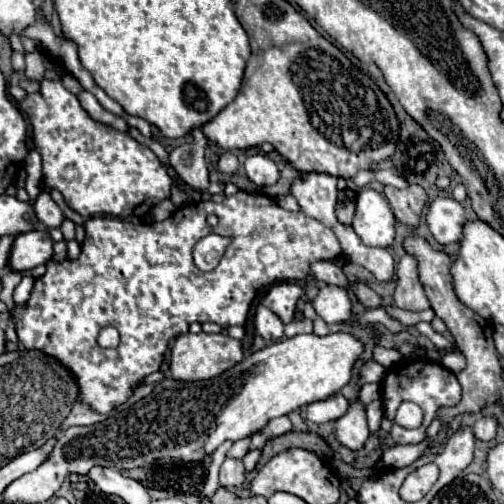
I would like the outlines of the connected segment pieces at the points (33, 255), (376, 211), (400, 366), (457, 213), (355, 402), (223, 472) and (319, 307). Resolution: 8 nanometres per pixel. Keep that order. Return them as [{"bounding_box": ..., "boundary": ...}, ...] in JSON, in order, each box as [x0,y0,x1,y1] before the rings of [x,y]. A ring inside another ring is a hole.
[{"bounding_box":[8,230,54,272],"boundary":[[[34,230],[16,236],[8,258],[10,270],[26,272],[40,264],[46,264],[52,256],[52,244],[54,242],[46,230]]]},{"bounding_box":[352,188,396,248],"boundary":[[[362,188],[356,196],[356,214],[352,220],[354,232],[366,246],[388,248],[394,242],[396,218],[382,192]]]},{"bounding_box":[382,360,462,444],"boundary":[[[400,360],[398,364],[394,364],[394,366],[388,370],[388,374],[386,374],[386,378],[384,378],[382,390],[384,390],[384,410],[386,410],[386,416],[388,416],[390,420],[394,420],[398,406],[400,406],[402,402],[406,402],[406,400],[408,400],[408,402],[416,402],[416,404],[422,408],[422,412],[424,412],[422,426],[418,426],[418,428],[414,428],[414,430],[406,430],[406,428],[398,426],[396,422],[392,424],[390,434],[392,434],[392,438],[394,438],[398,444],[410,444],[410,442],[414,444],[414,442],[420,442],[420,440],[424,438],[424,430],[426,430],[428,424],[436,418],[438,410],[440,410],[440,408],[446,408],[446,406],[456,406],[456,404],[460,402],[460,398],[462,398],[462,386],[458,384],[456,376],[454,376],[450,370],[446,370],[444,366],[434,364],[434,362],[410,362],[410,360]]]},{"bounding_box":[426,198,466,244],"boundary":[[[436,198],[430,204],[430,210],[426,214],[430,232],[440,244],[452,244],[462,238],[466,214],[464,206],[460,202],[454,202],[452,198]]]},{"bounding_box":[336,398,370,450],"boundary":[[[352,398],[348,412],[336,420],[336,436],[340,444],[348,446],[350,450],[360,450],[370,436],[368,424],[366,424],[366,410],[360,398]]]},{"bounding_box":[220,458,246,488],"boundary":[[[226,458],[222,462],[222,468],[220,468],[220,484],[224,488],[236,488],[236,486],[242,486],[246,482],[246,468],[244,468],[244,462],[242,460],[236,460],[236,458]]]},{"bounding_box":[312,286,352,324],"boundary":[[[322,286],[318,296],[312,300],[312,306],[326,324],[338,324],[350,318],[352,294],[346,288]]]}]

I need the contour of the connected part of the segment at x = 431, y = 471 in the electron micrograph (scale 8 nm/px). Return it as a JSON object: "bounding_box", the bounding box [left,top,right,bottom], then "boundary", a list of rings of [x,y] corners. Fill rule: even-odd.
{"bounding_box":[400,464,438,502],"boundary":[[[424,464],[424,466],[416,468],[402,482],[400,498],[406,502],[422,500],[436,480],[438,480],[438,466],[436,464]]]}

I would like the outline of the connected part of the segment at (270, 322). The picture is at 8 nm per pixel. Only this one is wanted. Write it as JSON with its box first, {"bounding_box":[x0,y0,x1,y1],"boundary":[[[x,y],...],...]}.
{"bounding_box":[254,306,284,342],"boundary":[[[258,306],[254,324],[256,324],[256,332],[264,340],[268,340],[268,342],[280,340],[284,336],[284,324],[282,324],[282,320],[274,312],[270,312],[268,308],[264,308],[264,306]]]}

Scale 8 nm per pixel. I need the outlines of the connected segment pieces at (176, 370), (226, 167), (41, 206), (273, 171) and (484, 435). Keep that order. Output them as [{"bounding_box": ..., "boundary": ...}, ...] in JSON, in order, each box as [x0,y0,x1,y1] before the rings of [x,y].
[{"bounding_box":[170,332,242,382],"boundary":[[[188,332],[188,334],[180,334],[176,338],[176,344],[172,348],[170,372],[172,372],[174,380],[184,380],[184,382],[208,380],[208,378],[214,378],[214,376],[230,370],[240,360],[242,360],[242,346],[232,336],[228,336],[224,332],[220,332],[220,334],[206,334],[206,332],[190,334]]]},{"bounding_box":[218,152,238,174],"boundary":[[[224,152],[218,162],[218,170],[224,174],[234,174],[238,170],[238,158],[232,152]]]},{"bounding_box":[34,190,64,228],"boundary":[[[42,190],[42,192],[38,194],[38,198],[34,200],[34,212],[36,212],[38,220],[40,220],[44,226],[48,226],[48,228],[60,226],[60,224],[62,224],[62,218],[64,218],[62,210],[60,210],[58,204],[50,198],[48,190]]]},{"bounding_box":[244,152,278,186],"boundary":[[[258,152],[258,154],[252,154],[246,158],[244,162],[244,168],[246,168],[246,176],[258,184],[258,186],[266,186],[266,184],[276,184],[278,180],[278,168],[274,166],[274,162]]]},{"bounding_box":[474,416,496,440],"boundary":[[[483,416],[476,420],[474,426],[474,436],[480,440],[492,440],[496,436],[496,420],[493,416]]]}]

